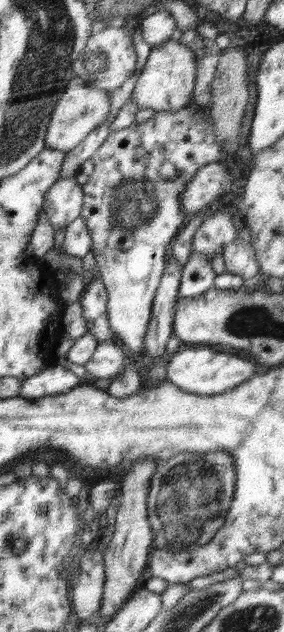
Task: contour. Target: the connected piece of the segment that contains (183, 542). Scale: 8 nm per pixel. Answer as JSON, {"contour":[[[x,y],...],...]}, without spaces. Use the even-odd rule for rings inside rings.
{"contour":[[[186,452],[157,464],[147,496],[153,548],[177,553],[205,545],[222,526],[235,492],[235,461],[226,452]]]}

